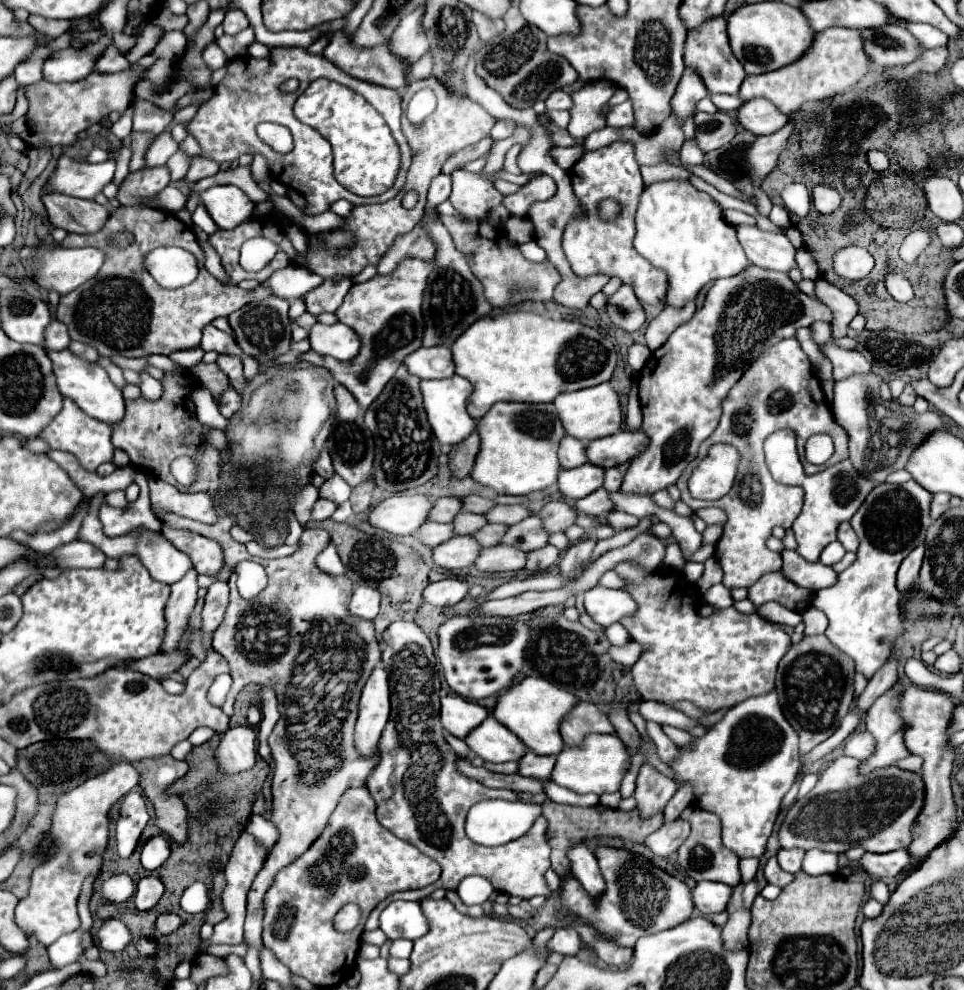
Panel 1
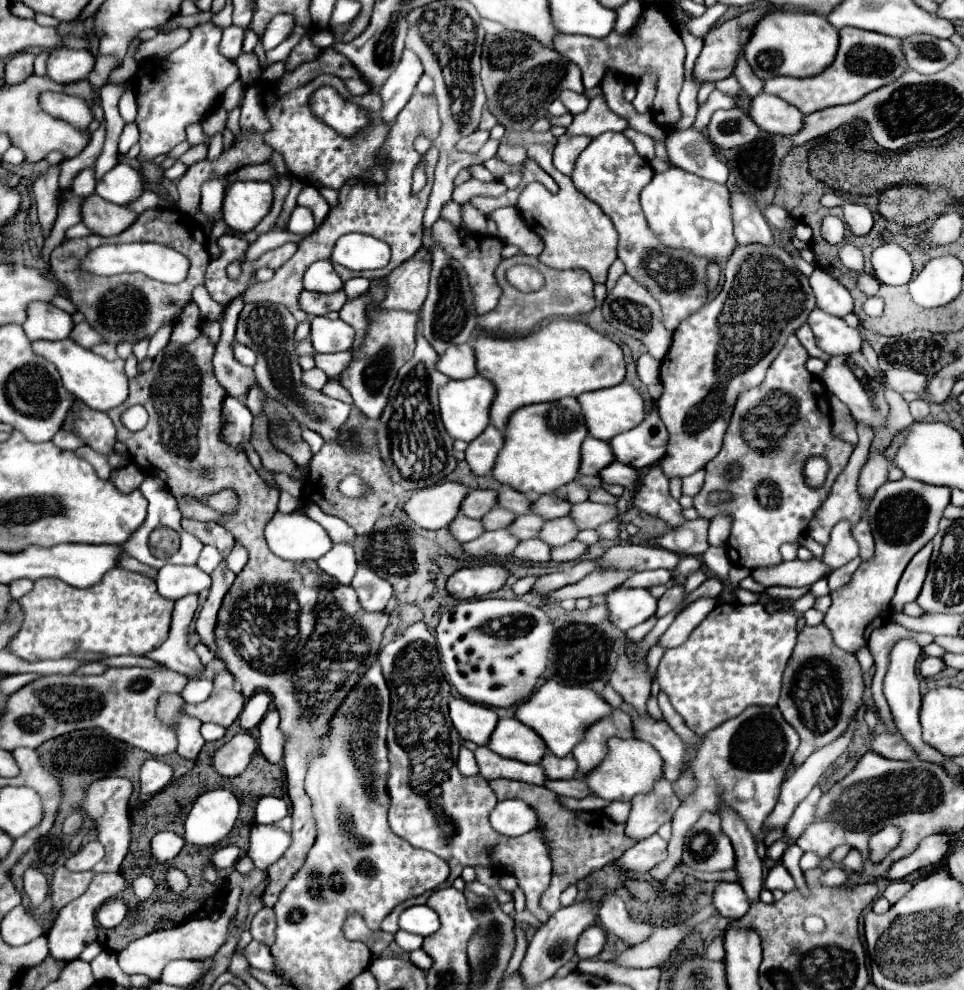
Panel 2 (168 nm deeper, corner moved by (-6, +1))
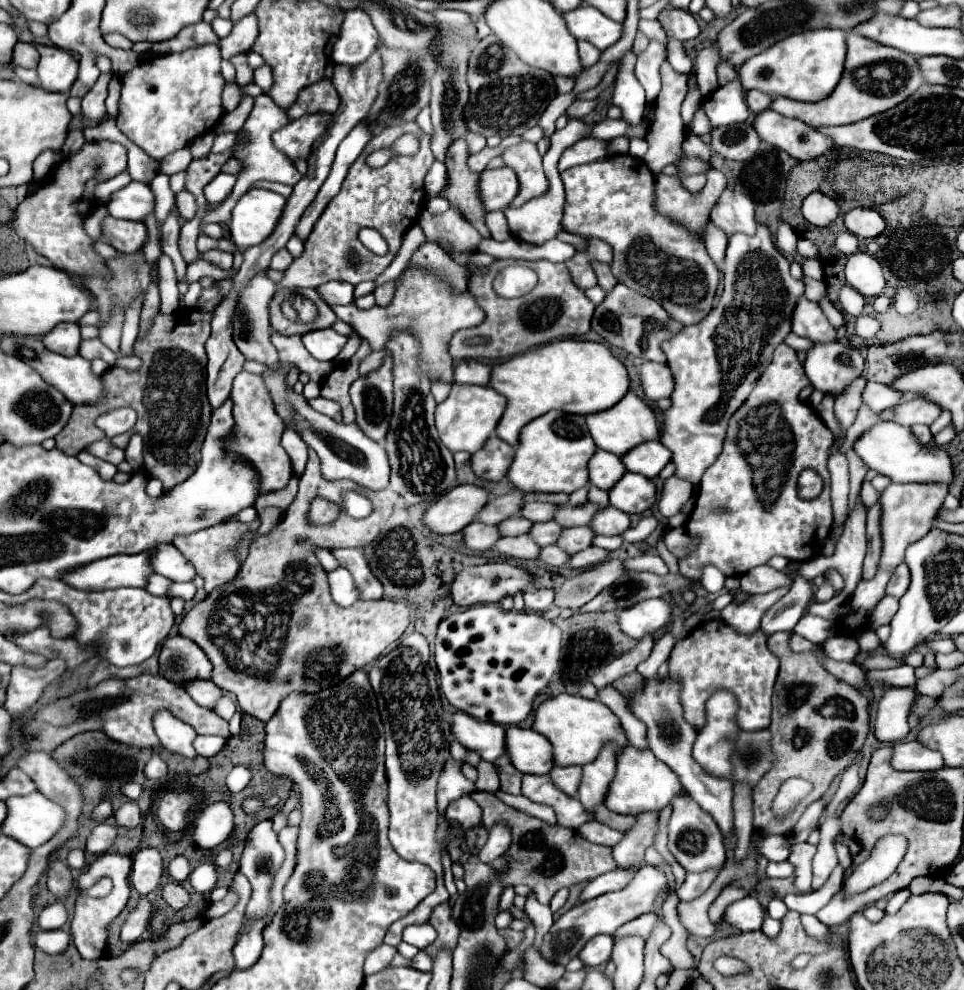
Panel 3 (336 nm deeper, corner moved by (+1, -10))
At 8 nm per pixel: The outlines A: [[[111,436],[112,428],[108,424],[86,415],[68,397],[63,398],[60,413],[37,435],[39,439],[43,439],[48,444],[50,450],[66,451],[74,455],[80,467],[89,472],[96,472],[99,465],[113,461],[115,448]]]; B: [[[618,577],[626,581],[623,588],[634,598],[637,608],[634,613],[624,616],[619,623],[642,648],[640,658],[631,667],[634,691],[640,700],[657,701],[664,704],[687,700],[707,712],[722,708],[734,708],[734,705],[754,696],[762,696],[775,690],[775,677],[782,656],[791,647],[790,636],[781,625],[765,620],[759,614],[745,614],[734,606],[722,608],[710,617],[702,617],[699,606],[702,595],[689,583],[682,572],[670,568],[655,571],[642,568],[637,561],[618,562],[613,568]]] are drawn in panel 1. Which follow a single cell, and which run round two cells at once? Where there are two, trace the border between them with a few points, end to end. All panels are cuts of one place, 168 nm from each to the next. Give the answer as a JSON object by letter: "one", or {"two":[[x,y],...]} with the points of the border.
{"A":"one","B":"one"}

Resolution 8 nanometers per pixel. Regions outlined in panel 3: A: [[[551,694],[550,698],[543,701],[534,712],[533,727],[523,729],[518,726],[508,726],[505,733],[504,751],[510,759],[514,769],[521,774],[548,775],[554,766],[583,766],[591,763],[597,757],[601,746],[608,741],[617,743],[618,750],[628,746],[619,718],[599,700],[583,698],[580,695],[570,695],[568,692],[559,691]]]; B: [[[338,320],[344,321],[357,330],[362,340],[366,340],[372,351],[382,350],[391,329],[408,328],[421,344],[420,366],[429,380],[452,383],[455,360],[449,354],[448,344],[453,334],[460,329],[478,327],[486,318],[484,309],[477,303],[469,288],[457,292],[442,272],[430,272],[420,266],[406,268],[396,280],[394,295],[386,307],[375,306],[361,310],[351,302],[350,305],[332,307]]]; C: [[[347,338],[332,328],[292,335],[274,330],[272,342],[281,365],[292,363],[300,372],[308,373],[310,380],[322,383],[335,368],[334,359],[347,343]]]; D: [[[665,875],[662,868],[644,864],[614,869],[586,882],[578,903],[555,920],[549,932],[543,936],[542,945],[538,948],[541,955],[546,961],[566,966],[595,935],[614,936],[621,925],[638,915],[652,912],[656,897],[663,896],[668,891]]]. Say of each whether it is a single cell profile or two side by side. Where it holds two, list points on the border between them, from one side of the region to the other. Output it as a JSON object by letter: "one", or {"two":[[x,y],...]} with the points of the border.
{"A":{"two":[[532,727],[546,739],[551,747],[554,765]]},"B":"one","C":{"two":[[302,334],[302,345],[307,351],[318,360],[333,362]]},"D":{"two":[[640,866],[632,879],[622,888],[607,891],[596,897],[578,902]]}}

